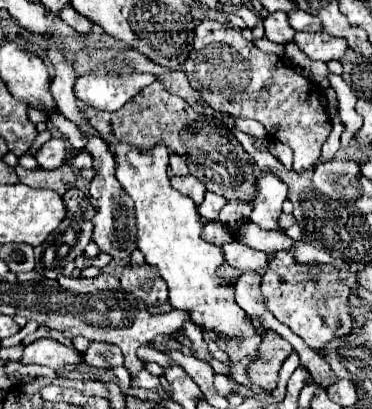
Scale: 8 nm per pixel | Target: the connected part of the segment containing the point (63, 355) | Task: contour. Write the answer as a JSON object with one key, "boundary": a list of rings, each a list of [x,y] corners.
{"boundary":[[[38,339],[24,347],[20,363],[24,365],[46,365],[52,369],[60,369],[66,363],[80,363],[82,355],[76,349],[68,349],[66,345],[54,339]]]}

